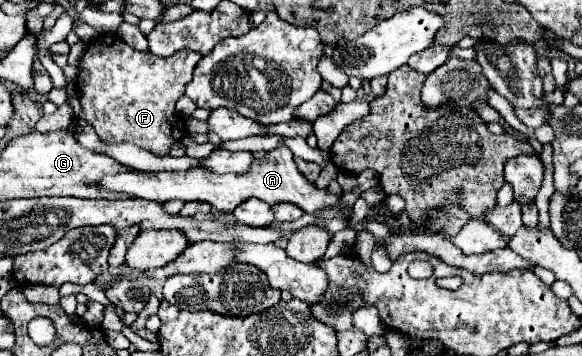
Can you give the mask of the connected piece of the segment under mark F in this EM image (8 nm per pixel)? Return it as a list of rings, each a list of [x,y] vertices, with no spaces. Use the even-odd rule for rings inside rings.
[[[107,33],[95,37],[89,45],[85,55],[79,61],[79,77],[77,77],[77,89],[79,89],[79,101],[83,107],[83,115],[79,119],[85,119],[93,125],[97,135],[107,143],[135,143],[155,155],[167,155],[169,149],[175,145],[175,141],[181,141],[185,135],[185,121],[175,115],[175,101],[183,95],[185,83],[191,79],[191,73],[195,65],[199,63],[201,53],[183,49],[177,51],[171,57],[157,57],[153,53],[141,53],[133,47],[129,47],[123,39]]]

